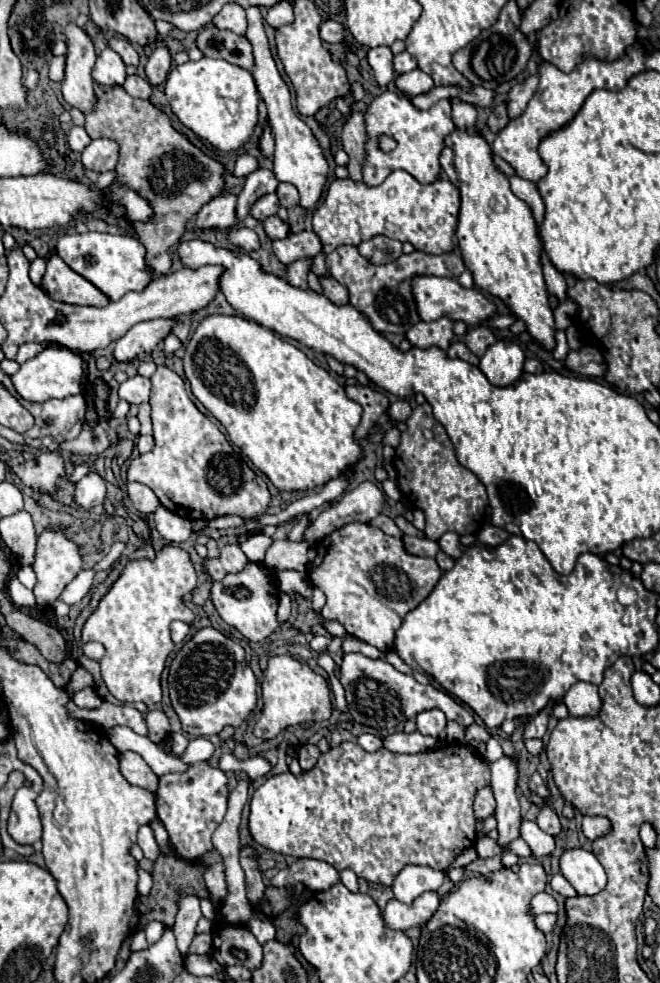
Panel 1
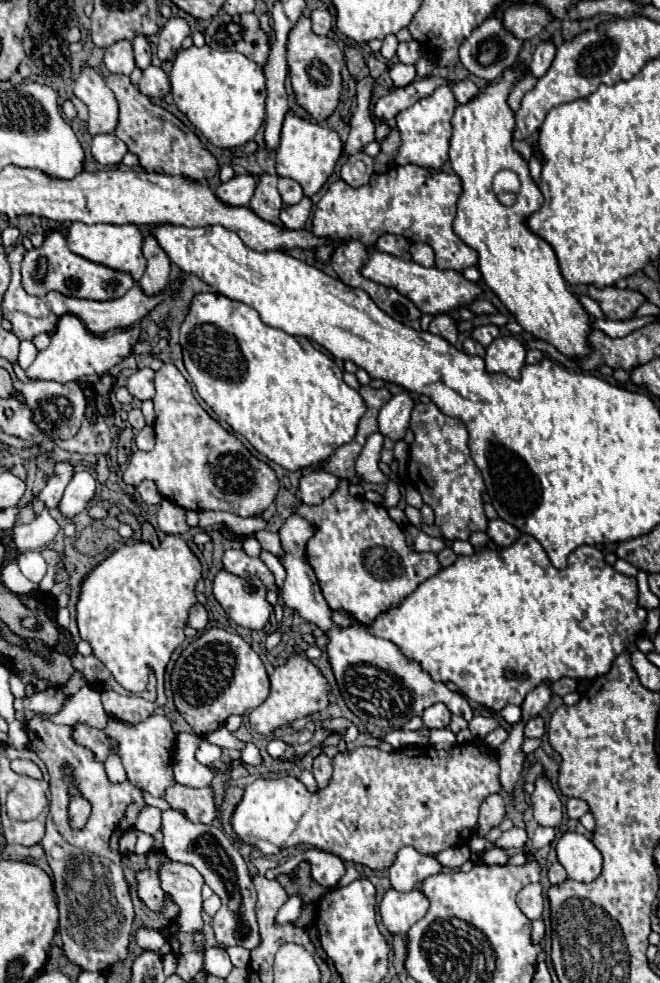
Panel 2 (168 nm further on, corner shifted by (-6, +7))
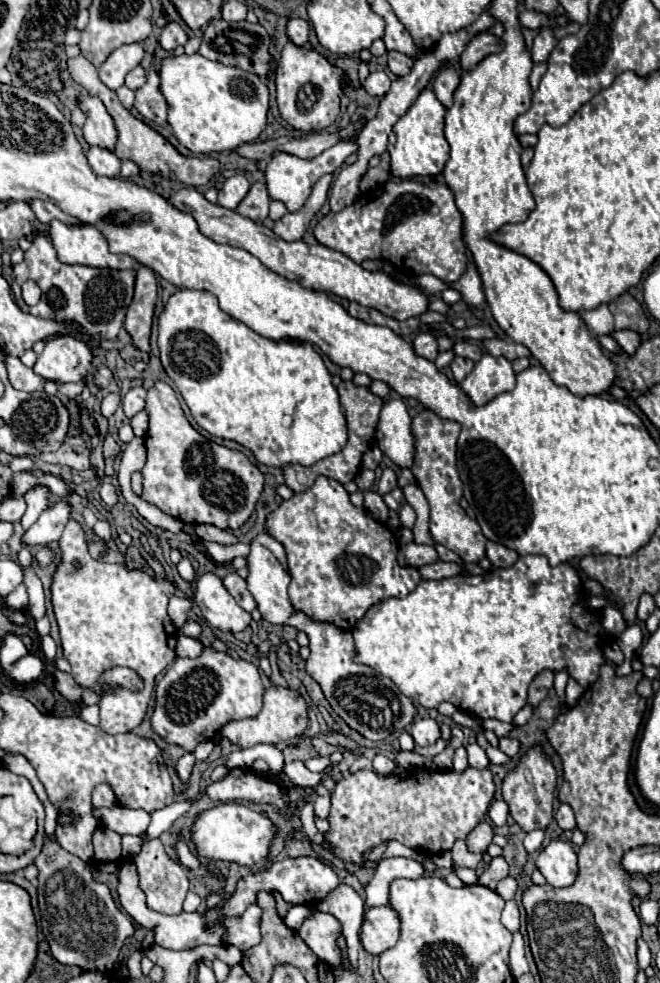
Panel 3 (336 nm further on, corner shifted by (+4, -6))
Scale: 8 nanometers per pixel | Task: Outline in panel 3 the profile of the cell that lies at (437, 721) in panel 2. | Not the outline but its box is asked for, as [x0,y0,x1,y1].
[410,718,440,746]

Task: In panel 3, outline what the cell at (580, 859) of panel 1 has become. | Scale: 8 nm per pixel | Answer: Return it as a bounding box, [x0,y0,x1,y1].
[536,840,578,888]

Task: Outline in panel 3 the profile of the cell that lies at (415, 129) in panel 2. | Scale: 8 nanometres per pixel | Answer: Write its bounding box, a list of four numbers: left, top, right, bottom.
[388,90,448,178]

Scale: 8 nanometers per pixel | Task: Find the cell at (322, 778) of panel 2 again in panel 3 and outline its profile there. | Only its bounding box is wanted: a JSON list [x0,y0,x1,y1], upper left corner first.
[314,784,330,818]

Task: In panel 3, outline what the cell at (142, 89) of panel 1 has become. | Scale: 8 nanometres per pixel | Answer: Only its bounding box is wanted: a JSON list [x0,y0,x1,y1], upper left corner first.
[134,72,166,124]

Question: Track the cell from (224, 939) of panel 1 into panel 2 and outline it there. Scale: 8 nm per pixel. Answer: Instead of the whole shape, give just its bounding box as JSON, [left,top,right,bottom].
[162,809,260,949]

